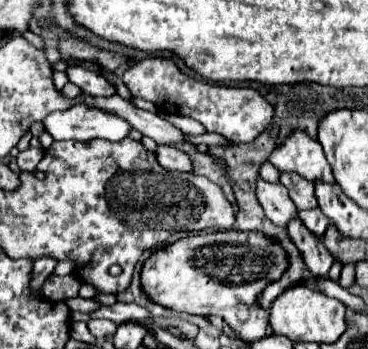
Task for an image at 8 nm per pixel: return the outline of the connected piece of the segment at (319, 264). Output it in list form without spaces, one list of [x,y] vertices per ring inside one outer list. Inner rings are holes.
[[[292,218],[286,228],[288,228],[290,238],[298,246],[298,250],[302,252],[308,270],[314,276],[326,276],[330,266],[332,266],[332,262],[334,262],[334,256],[326,250],[324,240],[320,236],[312,234],[308,228],[304,228],[300,218]]]

